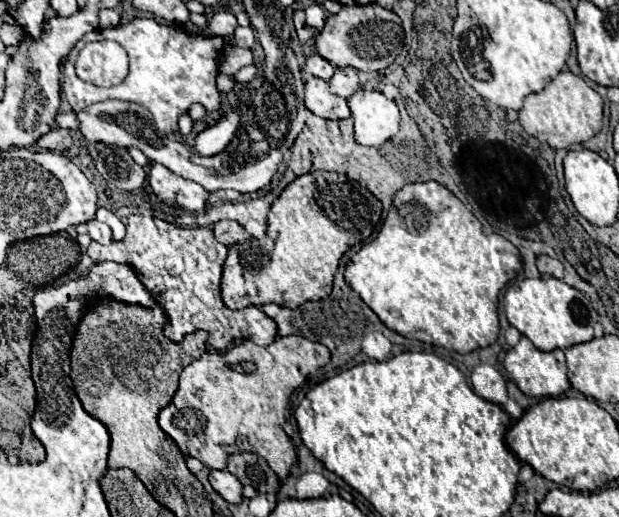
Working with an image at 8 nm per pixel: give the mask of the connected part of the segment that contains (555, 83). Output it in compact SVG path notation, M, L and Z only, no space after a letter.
M562 70L542 92L528 94L520 110L520 124L530 136L542 136L552 148L570 148L592 138L602 128L602 98L584 78Z

